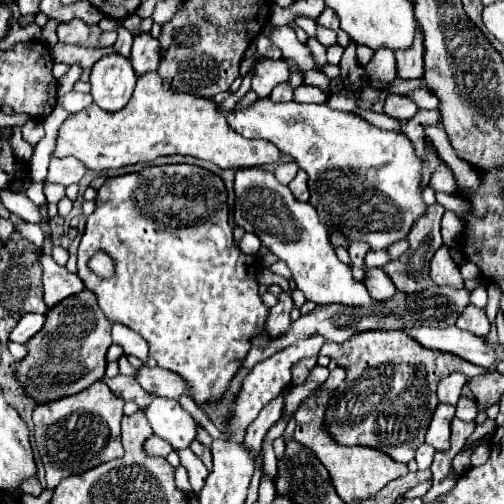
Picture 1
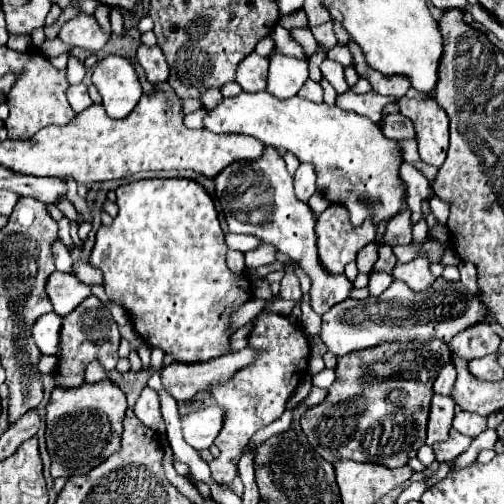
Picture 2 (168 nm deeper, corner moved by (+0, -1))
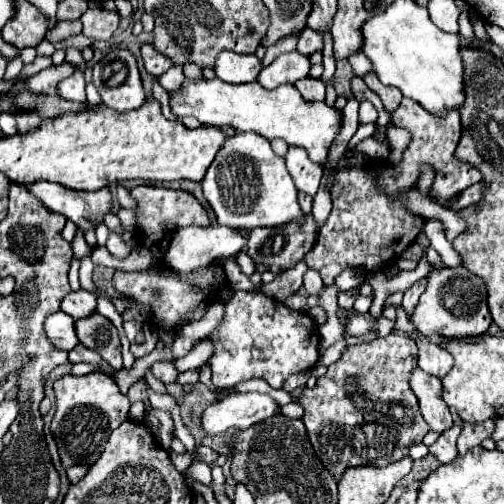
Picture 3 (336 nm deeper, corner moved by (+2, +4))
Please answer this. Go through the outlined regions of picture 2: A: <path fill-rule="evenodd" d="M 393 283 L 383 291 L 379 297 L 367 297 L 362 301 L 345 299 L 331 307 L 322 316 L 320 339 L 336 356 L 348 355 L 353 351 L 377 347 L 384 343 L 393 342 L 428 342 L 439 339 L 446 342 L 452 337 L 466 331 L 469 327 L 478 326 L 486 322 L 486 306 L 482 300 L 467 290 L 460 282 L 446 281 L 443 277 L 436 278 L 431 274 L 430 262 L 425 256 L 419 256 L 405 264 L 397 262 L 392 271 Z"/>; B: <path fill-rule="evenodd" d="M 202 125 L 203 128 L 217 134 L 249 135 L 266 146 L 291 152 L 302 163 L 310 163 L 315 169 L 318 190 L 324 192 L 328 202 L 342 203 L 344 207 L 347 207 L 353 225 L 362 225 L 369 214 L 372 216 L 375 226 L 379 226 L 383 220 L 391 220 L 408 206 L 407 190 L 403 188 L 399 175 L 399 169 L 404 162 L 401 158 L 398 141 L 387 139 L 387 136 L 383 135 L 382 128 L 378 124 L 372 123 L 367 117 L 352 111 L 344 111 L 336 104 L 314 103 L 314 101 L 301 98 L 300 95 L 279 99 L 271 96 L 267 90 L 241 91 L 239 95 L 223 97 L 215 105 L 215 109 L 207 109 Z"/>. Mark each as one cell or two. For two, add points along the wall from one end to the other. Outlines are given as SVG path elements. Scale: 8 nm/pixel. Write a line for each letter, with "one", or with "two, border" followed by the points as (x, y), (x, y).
A: two, border (435, 277), (431, 286), (420, 291), (413, 290), (402, 280), (394, 280)
B: one

